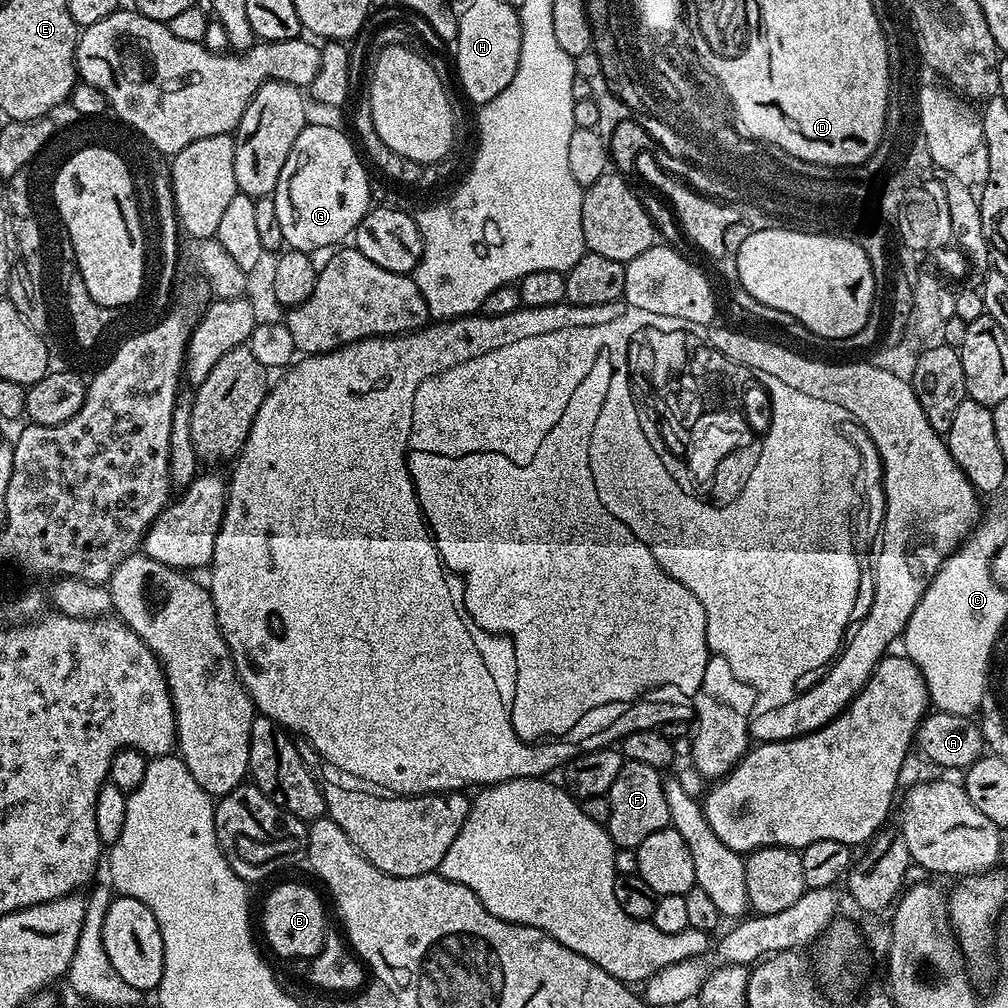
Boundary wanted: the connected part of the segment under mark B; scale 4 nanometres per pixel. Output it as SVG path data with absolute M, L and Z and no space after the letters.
M280 884L264 900L264 936L269 946L288 960L304 962L317 956L329 928L324 917L324 904L308 884Z

